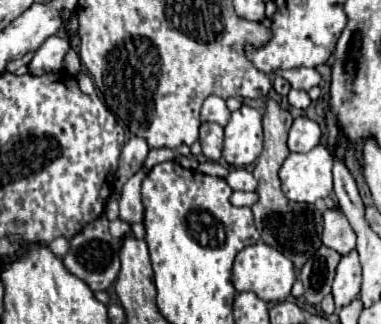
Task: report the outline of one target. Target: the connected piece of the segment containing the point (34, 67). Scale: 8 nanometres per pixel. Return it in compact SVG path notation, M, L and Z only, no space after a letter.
M50 36L32 56L32 62L28 64L30 74L34 76L42 76L46 72L58 72L62 70L62 60L64 54L70 50L70 40L68 38L60 38L60 36Z

